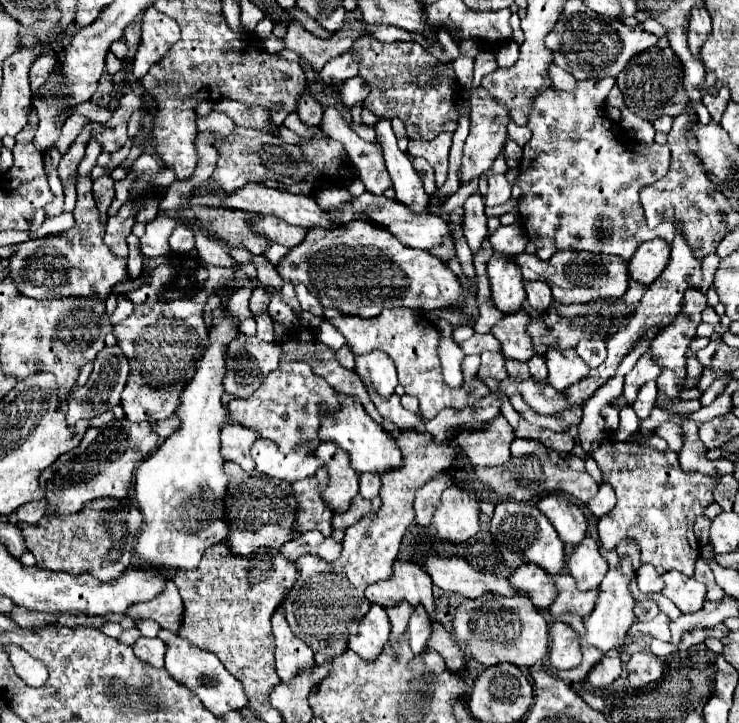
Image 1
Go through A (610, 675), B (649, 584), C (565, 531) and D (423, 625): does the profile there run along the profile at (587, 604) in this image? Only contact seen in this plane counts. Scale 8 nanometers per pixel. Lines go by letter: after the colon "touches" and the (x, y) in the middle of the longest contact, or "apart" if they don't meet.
A: apart
B: apart
C: apart
D: apart

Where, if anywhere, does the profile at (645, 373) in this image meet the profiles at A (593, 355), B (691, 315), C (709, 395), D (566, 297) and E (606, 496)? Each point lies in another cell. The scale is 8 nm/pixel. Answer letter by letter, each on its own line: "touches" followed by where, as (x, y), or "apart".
A: apart
B: touches (654, 361)
C: apart
D: apart
E: apart

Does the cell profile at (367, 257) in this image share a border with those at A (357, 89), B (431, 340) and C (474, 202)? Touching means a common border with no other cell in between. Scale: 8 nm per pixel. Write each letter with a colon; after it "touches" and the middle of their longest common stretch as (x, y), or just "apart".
A: apart
B: touches (371, 317)
C: apart

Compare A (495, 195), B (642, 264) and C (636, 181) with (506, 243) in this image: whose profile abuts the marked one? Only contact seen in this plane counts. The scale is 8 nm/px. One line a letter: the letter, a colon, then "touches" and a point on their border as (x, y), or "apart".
A: apart
B: apart
C: touches (524, 230)

